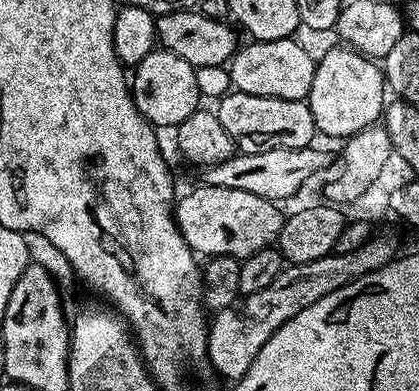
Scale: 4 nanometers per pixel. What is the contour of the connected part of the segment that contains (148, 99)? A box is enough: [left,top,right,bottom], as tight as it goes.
[129,47,201,127]

